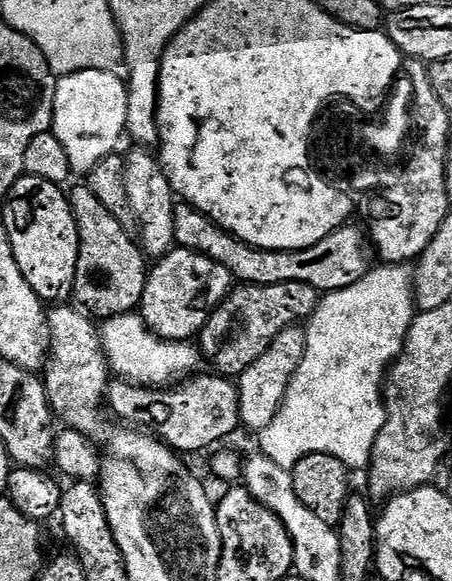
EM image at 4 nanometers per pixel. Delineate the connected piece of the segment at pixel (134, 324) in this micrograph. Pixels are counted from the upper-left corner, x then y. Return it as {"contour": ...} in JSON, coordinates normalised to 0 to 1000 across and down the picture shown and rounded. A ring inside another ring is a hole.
{"contour":[[[305,537],[232,549],[221,561],[221,601],[246,639],[268,656],[299,664],[383,668],[414,656],[442,625],[436,594],[420,589],[363,589],[354,578],[325,568],[323,552]]]}

